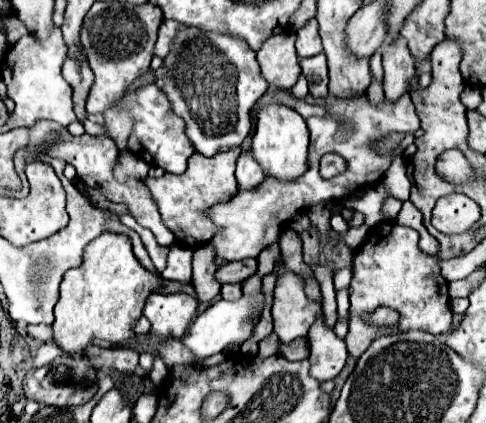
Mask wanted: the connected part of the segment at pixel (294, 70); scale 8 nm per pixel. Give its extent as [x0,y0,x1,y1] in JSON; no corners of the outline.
[258,32,302,90]

